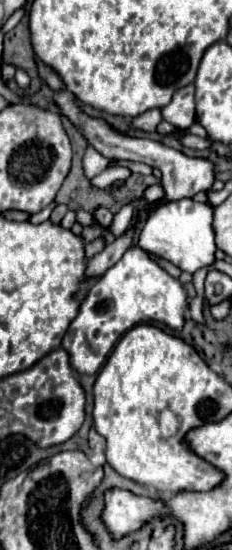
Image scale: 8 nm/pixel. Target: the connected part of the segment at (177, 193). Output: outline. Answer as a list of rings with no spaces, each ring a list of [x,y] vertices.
[[[39,62],[39,72],[41,72],[41,78],[55,90],[55,102],[59,104],[61,108],[61,114],[69,116],[71,122],[85,134],[87,142],[97,150],[101,152],[103,156],[107,158],[113,158],[113,160],[129,160],[129,162],[143,162],[143,164],[149,164],[153,168],[159,168],[163,178],[161,178],[161,184],[163,184],[163,190],[165,190],[165,196],[157,202],[151,202],[147,208],[141,208],[137,210],[137,222],[143,222],[147,220],[157,208],[159,204],[167,204],[167,202],[177,202],[177,200],[183,200],[183,198],[193,198],[197,192],[207,192],[211,190],[213,182],[215,182],[215,164],[207,158],[191,158],[191,156],[185,156],[183,152],[179,150],[173,150],[161,142],[155,142],[155,140],[149,140],[149,138],[129,138],[129,136],[123,136],[119,132],[115,132],[111,126],[107,126],[103,120],[97,120],[97,118],[89,118],[87,114],[83,114],[75,102],[75,96],[69,94],[67,90],[63,90],[63,82],[59,80],[59,76],[47,68],[43,62]]]

